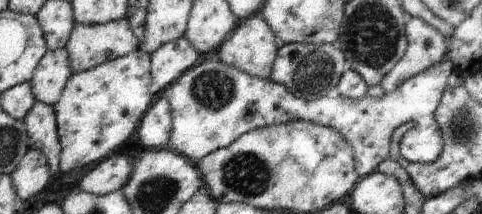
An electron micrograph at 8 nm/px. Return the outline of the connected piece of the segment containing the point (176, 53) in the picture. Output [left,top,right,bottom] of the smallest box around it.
[151,37,199,89]

